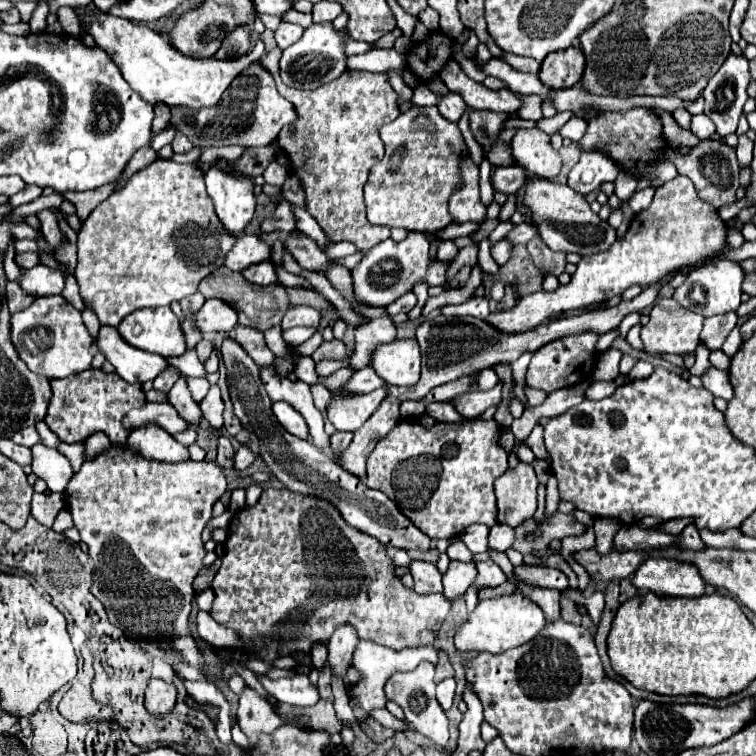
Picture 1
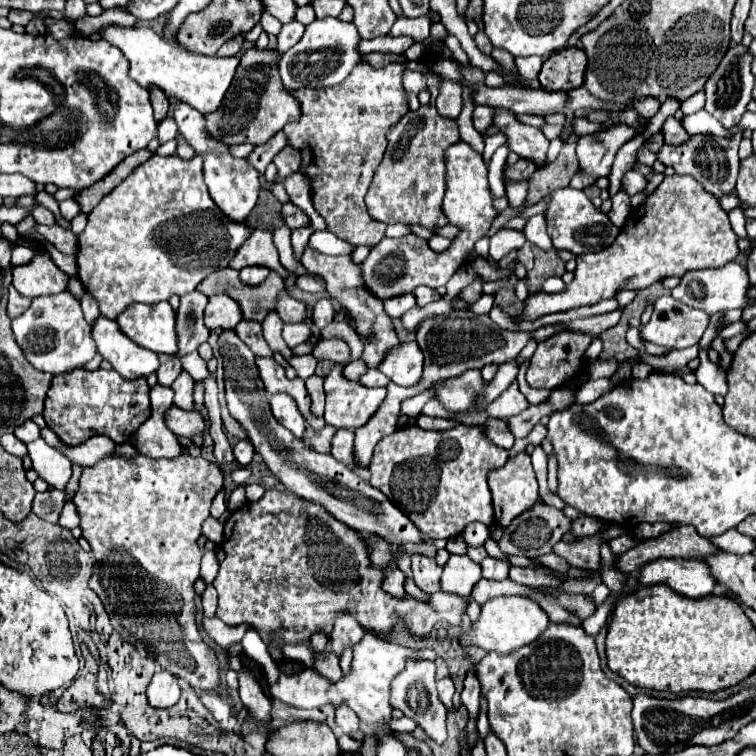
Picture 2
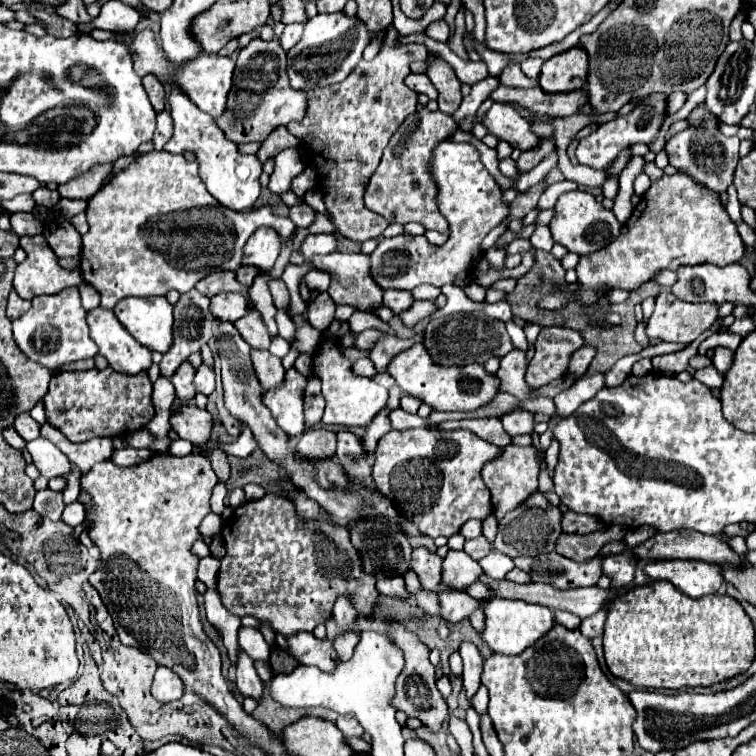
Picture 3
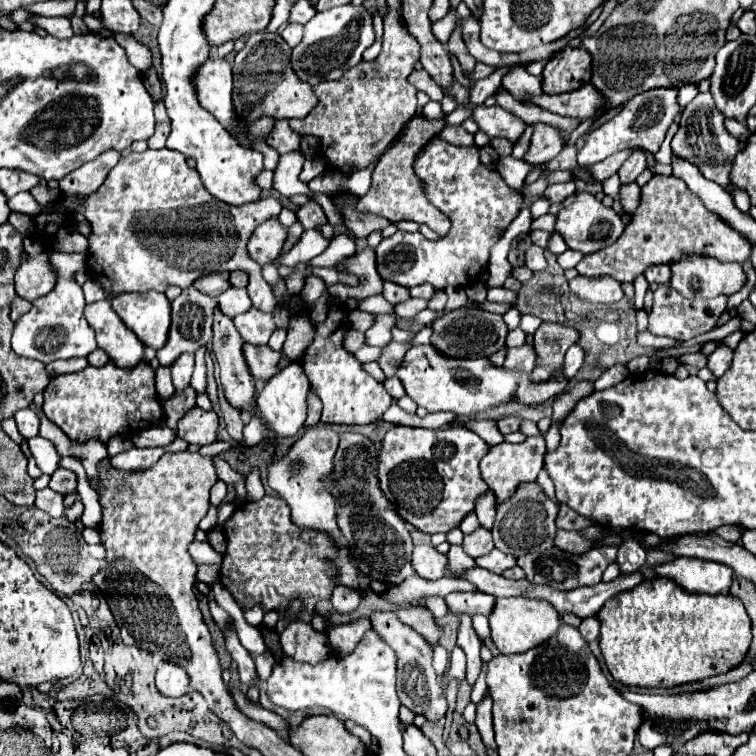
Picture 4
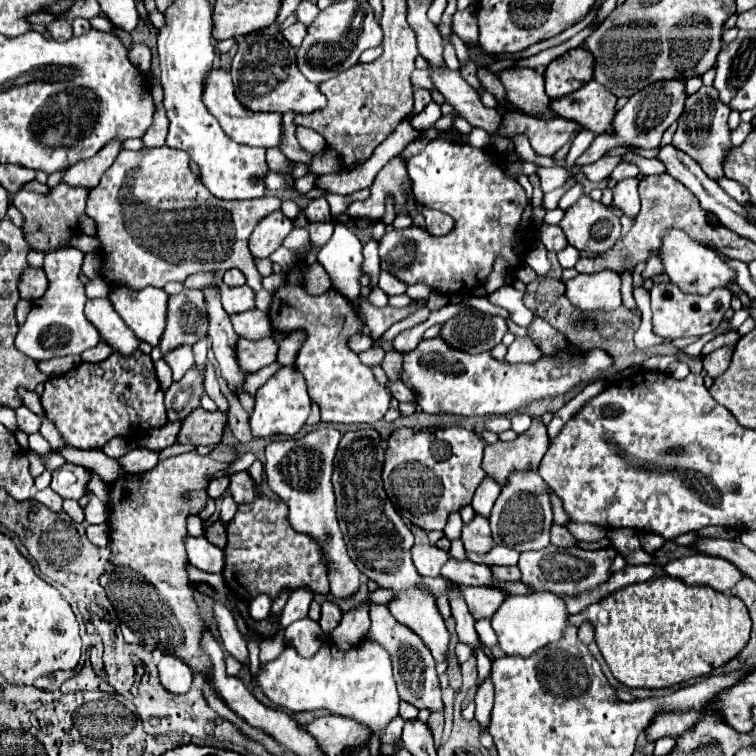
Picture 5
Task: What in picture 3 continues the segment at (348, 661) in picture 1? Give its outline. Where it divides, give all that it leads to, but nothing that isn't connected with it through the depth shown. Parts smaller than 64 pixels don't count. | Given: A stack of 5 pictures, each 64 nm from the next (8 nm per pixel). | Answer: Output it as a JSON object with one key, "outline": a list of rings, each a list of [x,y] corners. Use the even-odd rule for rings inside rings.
{"outline":[[[340,596],[336,600],[336,604],[334,604],[334,620],[340,626],[340,632],[342,634],[344,632],[356,632],[356,634],[360,634],[358,628],[350,628],[350,624],[356,620],[356,616],[358,614],[354,612],[354,606],[350,604],[350,600],[346,596]]]}

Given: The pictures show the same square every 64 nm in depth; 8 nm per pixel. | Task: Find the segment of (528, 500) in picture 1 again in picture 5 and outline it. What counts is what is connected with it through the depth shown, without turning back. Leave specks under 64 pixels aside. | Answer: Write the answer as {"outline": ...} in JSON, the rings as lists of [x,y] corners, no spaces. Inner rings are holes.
{"outline":[[[534,418],[532,428],[520,434],[514,442],[496,442],[486,446],[482,470],[486,476],[496,480],[500,488],[504,488],[506,478],[514,470],[538,470],[548,444],[546,426],[540,422],[540,418]]]}

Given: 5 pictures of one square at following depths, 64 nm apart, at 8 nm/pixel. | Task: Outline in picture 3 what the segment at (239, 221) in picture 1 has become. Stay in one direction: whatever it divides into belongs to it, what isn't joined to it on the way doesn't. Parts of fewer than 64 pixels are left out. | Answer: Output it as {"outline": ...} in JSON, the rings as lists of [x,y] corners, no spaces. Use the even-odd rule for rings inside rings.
{"outline":[[[172,88],[170,92],[170,114],[174,120],[174,136],[166,142],[164,150],[170,154],[180,154],[184,150],[194,152],[198,164],[200,164],[200,176],[206,184],[208,192],[224,206],[236,212],[246,212],[254,206],[254,202],[260,196],[260,174],[262,164],[254,154],[244,156],[238,152],[238,148],[226,140],[224,132],[214,124],[214,118],[202,110],[198,110],[186,94],[182,94],[178,88]]]}

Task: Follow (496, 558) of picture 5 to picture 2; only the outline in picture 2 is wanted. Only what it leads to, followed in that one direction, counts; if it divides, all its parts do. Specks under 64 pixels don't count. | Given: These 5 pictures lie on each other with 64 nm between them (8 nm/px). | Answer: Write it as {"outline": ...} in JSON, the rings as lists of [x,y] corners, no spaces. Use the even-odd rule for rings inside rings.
{"outline":[[[486,556],[480,562],[480,568],[482,568],[482,578],[486,578],[486,580],[506,580],[508,578],[508,570],[510,570],[510,564]]]}

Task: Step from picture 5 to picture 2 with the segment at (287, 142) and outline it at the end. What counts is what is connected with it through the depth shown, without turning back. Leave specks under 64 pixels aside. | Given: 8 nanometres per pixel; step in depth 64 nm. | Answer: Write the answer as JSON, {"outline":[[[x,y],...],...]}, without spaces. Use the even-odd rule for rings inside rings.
{"outline":[[[278,132],[278,134],[276,134],[274,138],[270,138],[266,144],[256,146],[246,160],[248,160],[248,164],[250,164],[252,168],[256,168],[260,174],[264,174],[266,166],[272,162],[272,158],[274,158],[284,146],[286,146],[286,138],[284,138],[282,132]]]}

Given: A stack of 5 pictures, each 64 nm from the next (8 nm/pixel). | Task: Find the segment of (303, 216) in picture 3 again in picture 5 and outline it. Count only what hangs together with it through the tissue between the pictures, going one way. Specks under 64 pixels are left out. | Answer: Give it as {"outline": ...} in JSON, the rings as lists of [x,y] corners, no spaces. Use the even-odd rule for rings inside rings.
{"outline":[[[316,198],[304,208],[304,216],[308,222],[330,222],[330,206],[326,198]]]}

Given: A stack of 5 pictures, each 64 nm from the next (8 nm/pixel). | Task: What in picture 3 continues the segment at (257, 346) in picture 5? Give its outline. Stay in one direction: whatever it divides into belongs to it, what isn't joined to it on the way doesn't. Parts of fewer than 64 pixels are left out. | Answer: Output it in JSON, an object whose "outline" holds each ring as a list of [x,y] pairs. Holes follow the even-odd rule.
{"outline":[[[252,350],[252,362],[254,362],[256,376],[264,390],[270,390],[270,388],[276,388],[278,384],[282,384],[286,370],[284,370],[280,358],[272,356],[270,352]]]}

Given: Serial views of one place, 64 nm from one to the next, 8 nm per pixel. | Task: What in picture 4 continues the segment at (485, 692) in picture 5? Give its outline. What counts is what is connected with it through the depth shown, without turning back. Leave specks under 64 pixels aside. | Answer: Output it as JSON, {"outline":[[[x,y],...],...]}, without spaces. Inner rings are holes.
{"outline":[[[490,696],[484,698],[482,704],[478,704],[478,716],[476,716],[476,728],[480,732],[480,738],[484,742],[486,748],[494,748],[496,750],[496,744],[494,744],[494,730],[492,730],[492,700]]]}

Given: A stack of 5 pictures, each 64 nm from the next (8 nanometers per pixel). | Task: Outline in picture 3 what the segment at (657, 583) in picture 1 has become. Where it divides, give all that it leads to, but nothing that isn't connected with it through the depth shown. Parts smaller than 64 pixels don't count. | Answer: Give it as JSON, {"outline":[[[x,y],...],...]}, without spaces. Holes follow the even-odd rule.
{"outline":[[[654,560],[646,564],[644,572],[652,580],[672,582],[680,592],[692,598],[716,594],[720,586],[724,586],[720,566],[702,560]]]}

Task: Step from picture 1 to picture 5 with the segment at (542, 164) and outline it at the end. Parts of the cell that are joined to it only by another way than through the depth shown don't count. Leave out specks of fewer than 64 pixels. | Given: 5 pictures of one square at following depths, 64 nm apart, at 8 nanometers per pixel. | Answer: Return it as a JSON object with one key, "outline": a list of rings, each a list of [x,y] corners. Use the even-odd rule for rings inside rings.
{"outline":[[[422,56],[416,58],[416,68],[422,68],[422,70],[426,68],[430,72],[438,92],[472,126],[486,130],[490,136],[494,136],[498,132],[498,128],[502,124],[502,112],[498,112],[496,108],[486,108],[480,102],[478,92],[460,76],[460,72],[450,70],[450,68],[436,68],[436,70],[432,70]]]}

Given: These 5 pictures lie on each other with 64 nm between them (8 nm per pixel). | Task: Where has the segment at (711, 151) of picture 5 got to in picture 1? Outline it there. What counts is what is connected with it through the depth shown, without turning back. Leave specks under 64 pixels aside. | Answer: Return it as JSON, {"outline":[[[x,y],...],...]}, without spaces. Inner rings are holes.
{"outline":[[[702,140],[696,148],[690,148],[688,154],[678,154],[678,152],[666,152],[668,160],[678,168],[678,174],[688,176],[694,186],[698,188],[698,196],[702,196],[702,200],[706,200],[712,208],[722,208],[726,204],[734,204],[736,202],[736,190],[740,186],[738,182],[738,160],[736,160],[736,150],[730,148],[728,144],[720,144],[720,142],[710,142],[710,140]]]}

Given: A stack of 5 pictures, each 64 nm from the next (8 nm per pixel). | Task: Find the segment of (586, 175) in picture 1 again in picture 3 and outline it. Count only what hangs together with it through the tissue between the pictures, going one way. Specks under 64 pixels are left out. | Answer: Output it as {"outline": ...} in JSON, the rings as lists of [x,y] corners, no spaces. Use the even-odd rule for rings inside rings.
{"outline":[[[654,94],[650,98],[644,100],[644,104],[636,106],[634,112],[622,116],[622,118],[614,118],[602,126],[598,126],[598,130],[594,130],[592,134],[588,134],[586,138],[580,140],[578,148],[576,148],[576,158],[580,164],[586,164],[594,170],[606,170],[610,166],[610,162],[630,144],[636,142],[644,142],[648,144],[660,130],[662,122],[664,122],[664,94]],[[560,182],[560,184],[554,184],[554,186],[550,186],[546,192],[544,192],[544,198],[548,200],[548,208],[552,208],[554,204],[552,202],[556,202],[556,198],[562,194],[562,192],[566,192],[566,190],[574,190],[578,184],[576,182]]]}

